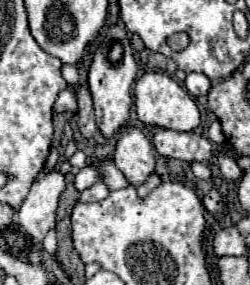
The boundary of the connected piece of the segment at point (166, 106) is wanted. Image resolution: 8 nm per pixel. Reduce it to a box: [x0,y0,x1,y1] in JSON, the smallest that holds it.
[134,71,200,131]

